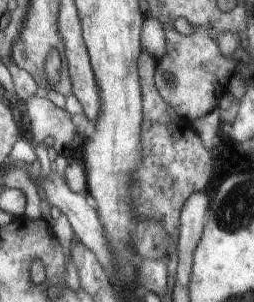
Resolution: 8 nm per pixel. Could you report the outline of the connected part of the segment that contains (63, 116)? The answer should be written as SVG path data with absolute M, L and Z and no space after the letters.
M31 97L27 103L29 123L31 123L31 143L37 147L45 137L53 137L53 149L65 151L75 137L75 123L65 109L53 105L49 99Z

